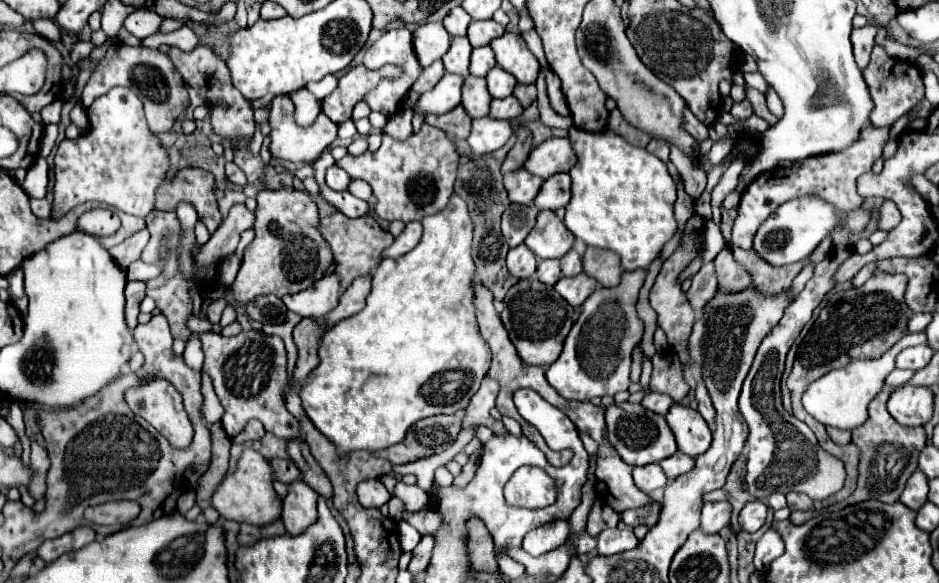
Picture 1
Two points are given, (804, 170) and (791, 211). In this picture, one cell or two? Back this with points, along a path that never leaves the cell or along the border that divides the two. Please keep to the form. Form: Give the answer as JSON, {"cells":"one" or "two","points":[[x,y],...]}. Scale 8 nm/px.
{"cells":"two","points":[[752,250],[753,239],[759,227],[783,203],[791,199],[816,195],[832,203],[836,210]]}

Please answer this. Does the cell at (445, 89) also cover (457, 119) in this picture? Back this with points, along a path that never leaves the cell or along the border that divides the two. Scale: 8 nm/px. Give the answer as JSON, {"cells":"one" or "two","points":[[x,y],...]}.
{"cells":"two","points":[[425,118],[432,114],[444,115],[445,113],[448,113],[449,111],[455,109],[457,105],[461,104]]}

